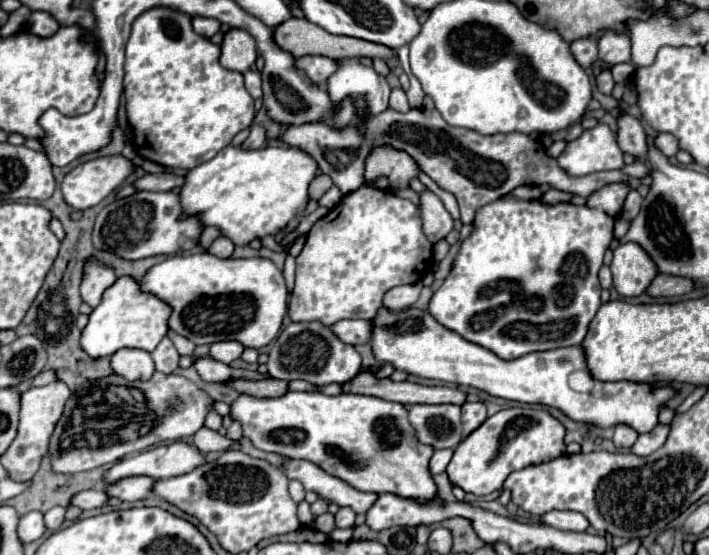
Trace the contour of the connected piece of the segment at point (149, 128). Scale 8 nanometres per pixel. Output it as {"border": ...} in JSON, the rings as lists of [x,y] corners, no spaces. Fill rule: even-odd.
{"border":[[[151,8],[147,12],[143,12],[135,22],[133,22],[133,30],[131,30],[131,36],[127,40],[127,50],[125,50],[125,78],[123,78],[123,88],[125,88],[125,114],[127,114],[127,122],[133,130],[133,146],[137,150],[137,154],[145,160],[151,160],[151,162],[157,162],[161,166],[171,166],[171,168],[183,168],[183,170],[191,170],[203,162],[209,162],[211,158],[215,158],[215,154],[229,146],[231,140],[235,138],[235,134],[239,134],[241,130],[249,128],[253,118],[255,118],[255,106],[253,106],[253,98],[249,96],[249,92],[245,90],[245,84],[243,84],[243,74],[241,72],[233,72],[233,70],[227,70],[221,66],[219,62],[219,56],[221,56],[221,48],[217,44],[213,44],[209,38],[205,36],[199,36],[193,26],[191,26],[191,18],[189,16],[183,16],[181,12],[175,12],[171,8]]]}

